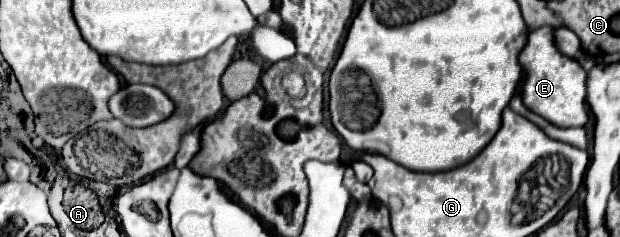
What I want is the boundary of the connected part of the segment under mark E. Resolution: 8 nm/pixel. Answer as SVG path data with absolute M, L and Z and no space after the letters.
M541 26L529 32L527 44L519 54L519 64L523 68L523 86L521 86L521 100L523 104L549 120L555 126L585 126L587 106L585 106L585 82L587 72L581 68L581 64L565 54L561 54L553 40L553 26Z

